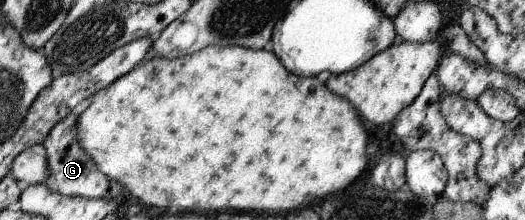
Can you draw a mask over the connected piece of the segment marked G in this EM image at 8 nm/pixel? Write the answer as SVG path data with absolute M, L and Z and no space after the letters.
M90 99L84 100L81 106L74 112L70 112L61 119L50 131L49 136L42 145L48 151L49 176L44 184L56 193L66 196L82 196L85 198L106 198L114 200L122 193L122 185L114 179L108 179L107 175L97 166L97 162L81 146L78 137L77 119L78 115L91 104Z

